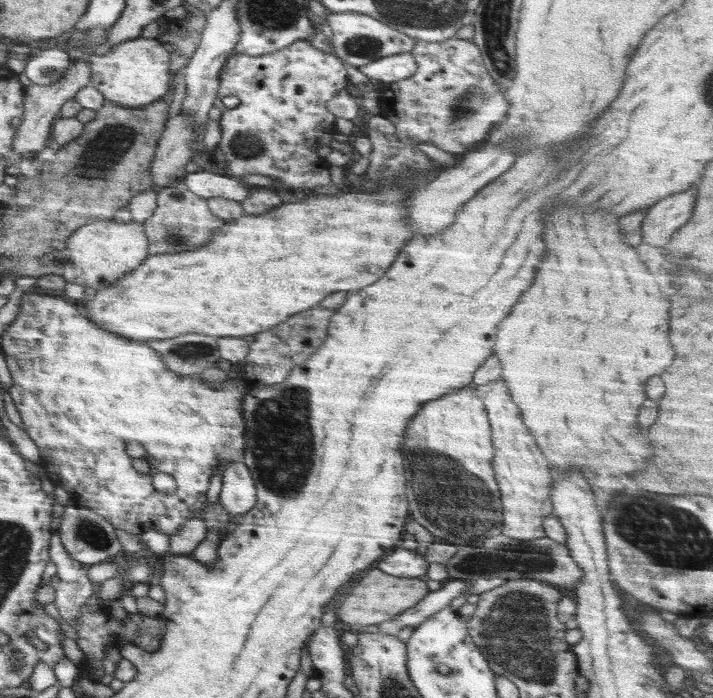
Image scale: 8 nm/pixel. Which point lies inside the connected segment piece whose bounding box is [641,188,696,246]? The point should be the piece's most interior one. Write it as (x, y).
(660, 221)

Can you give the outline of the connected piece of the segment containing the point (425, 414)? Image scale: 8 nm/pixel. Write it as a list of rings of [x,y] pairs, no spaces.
[[[462,388],[444,398],[426,402],[422,410],[410,420],[402,444],[404,476],[406,476],[406,496],[411,520],[421,524],[436,540],[458,546],[478,546],[503,529],[503,506],[500,490],[494,480],[494,446],[490,440],[490,424],[486,418],[484,404],[474,394],[472,388]]]

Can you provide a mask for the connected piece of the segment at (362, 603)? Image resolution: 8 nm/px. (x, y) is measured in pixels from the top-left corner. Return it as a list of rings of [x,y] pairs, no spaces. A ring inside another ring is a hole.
[[[372,569],[366,576],[361,575],[354,585],[344,592],[350,592],[346,598],[340,600],[340,606],[336,610],[336,616],[340,618],[339,624],[351,631],[364,631],[365,626],[379,625],[381,622],[390,620],[396,615],[408,610],[429,593],[426,582],[420,578],[395,577],[380,569]]]

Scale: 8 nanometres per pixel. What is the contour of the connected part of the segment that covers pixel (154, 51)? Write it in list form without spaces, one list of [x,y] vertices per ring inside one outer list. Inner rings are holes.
[[[134,38],[112,46],[106,54],[89,58],[90,86],[100,91],[105,99],[123,107],[141,107],[160,100],[171,92],[171,54],[157,39]]]

